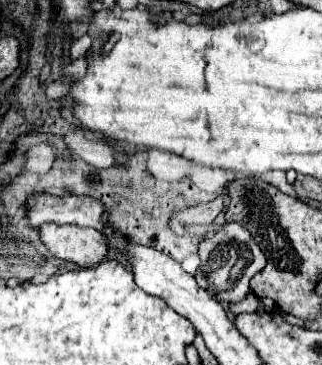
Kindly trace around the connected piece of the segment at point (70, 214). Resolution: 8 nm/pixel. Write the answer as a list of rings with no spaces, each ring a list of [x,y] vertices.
[[[35,195],[29,199],[27,215],[31,225],[41,227],[43,223],[57,225],[77,225],[103,229],[107,225],[105,205],[93,197],[53,197],[53,195]]]

